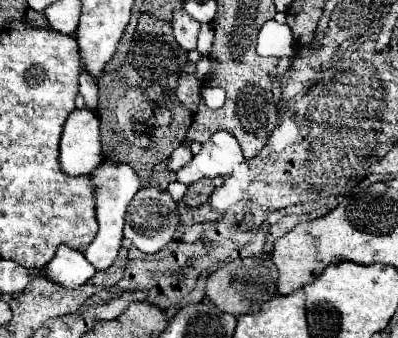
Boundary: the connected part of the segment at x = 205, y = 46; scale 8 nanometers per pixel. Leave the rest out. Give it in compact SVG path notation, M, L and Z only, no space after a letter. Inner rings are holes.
M201 24L201 32L199 32L199 42L197 42L197 50L201 54L209 54L213 44L213 26L211 24Z

